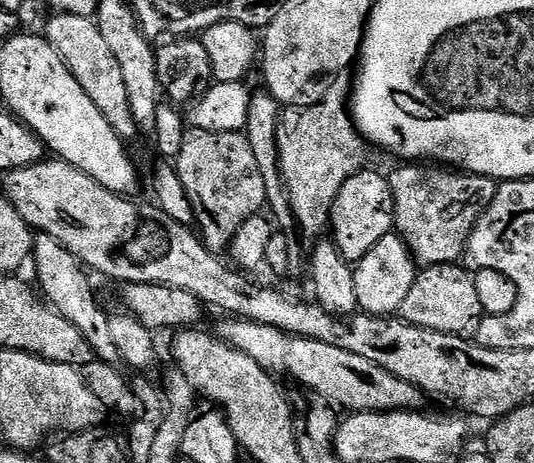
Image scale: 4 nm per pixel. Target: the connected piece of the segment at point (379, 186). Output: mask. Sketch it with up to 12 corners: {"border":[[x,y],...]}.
{"border":[[364,169],[344,181],[332,241],[357,265],[395,230],[390,180]]}

